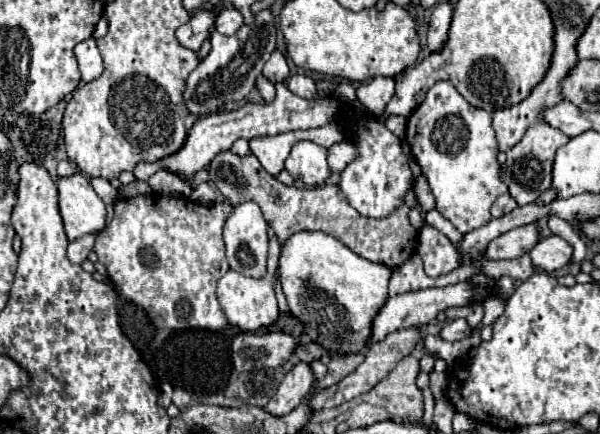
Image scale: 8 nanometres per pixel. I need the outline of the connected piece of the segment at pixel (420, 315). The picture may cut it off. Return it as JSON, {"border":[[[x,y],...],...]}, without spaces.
{"border":[[[458,282],[454,286],[444,286],[444,288],[426,288],[426,290],[406,292],[406,294],[398,294],[394,298],[388,298],[386,304],[378,310],[378,314],[372,320],[372,332],[370,332],[368,342],[384,340],[390,332],[396,332],[402,328],[430,324],[440,310],[446,310],[450,306],[466,306],[470,302],[470,298],[472,298],[472,284],[470,282]]]}

